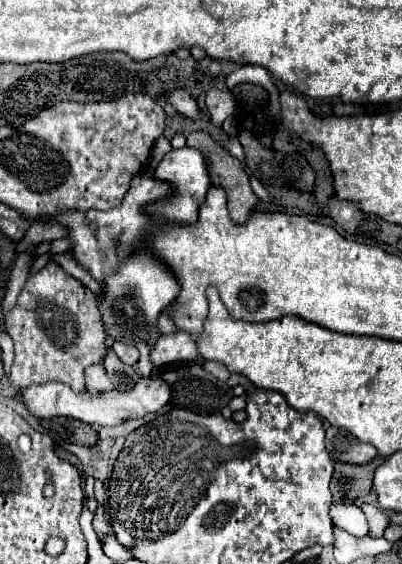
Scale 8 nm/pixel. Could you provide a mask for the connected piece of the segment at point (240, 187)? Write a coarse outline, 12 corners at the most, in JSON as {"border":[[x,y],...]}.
{"border":[[191,133],[229,217],[245,223],[259,199],[243,163],[207,133]]}

